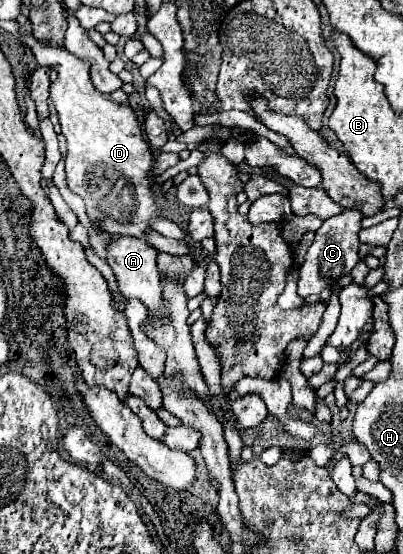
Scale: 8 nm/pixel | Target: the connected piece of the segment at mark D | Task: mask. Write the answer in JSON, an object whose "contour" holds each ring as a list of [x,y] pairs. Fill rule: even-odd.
{"contour":[[[17,17],[19,41],[31,49],[39,67],[53,67],[57,79],[51,83],[51,103],[59,115],[63,135],[69,145],[65,157],[67,187],[81,195],[87,205],[87,215],[101,219],[101,227],[111,235],[135,235],[145,239],[149,217],[161,217],[155,203],[155,185],[151,183],[153,157],[143,139],[141,125],[129,105],[119,105],[103,97],[91,83],[91,63],[71,55],[63,47],[51,47],[33,37],[33,27],[27,17]]]}

